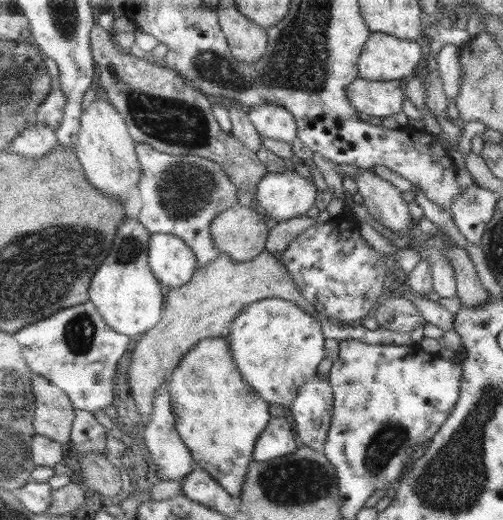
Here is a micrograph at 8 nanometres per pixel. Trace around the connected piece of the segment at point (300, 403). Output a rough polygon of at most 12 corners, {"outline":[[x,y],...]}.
{"outline":[[315,375],[290,407],[306,447],[324,453],[334,387]]}

